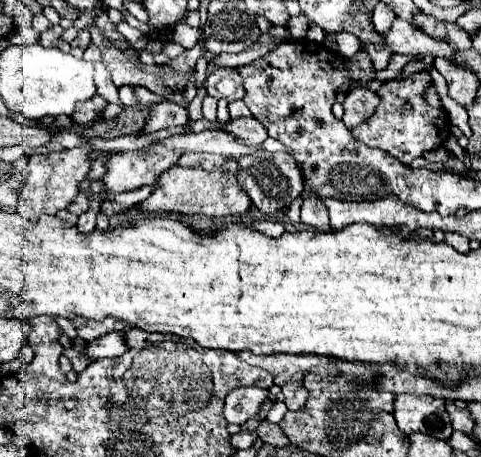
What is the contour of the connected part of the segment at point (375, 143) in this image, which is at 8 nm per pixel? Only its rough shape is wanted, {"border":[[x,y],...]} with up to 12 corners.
{"border":[[428,72],[384,82],[354,138],[404,164],[448,138]]}

